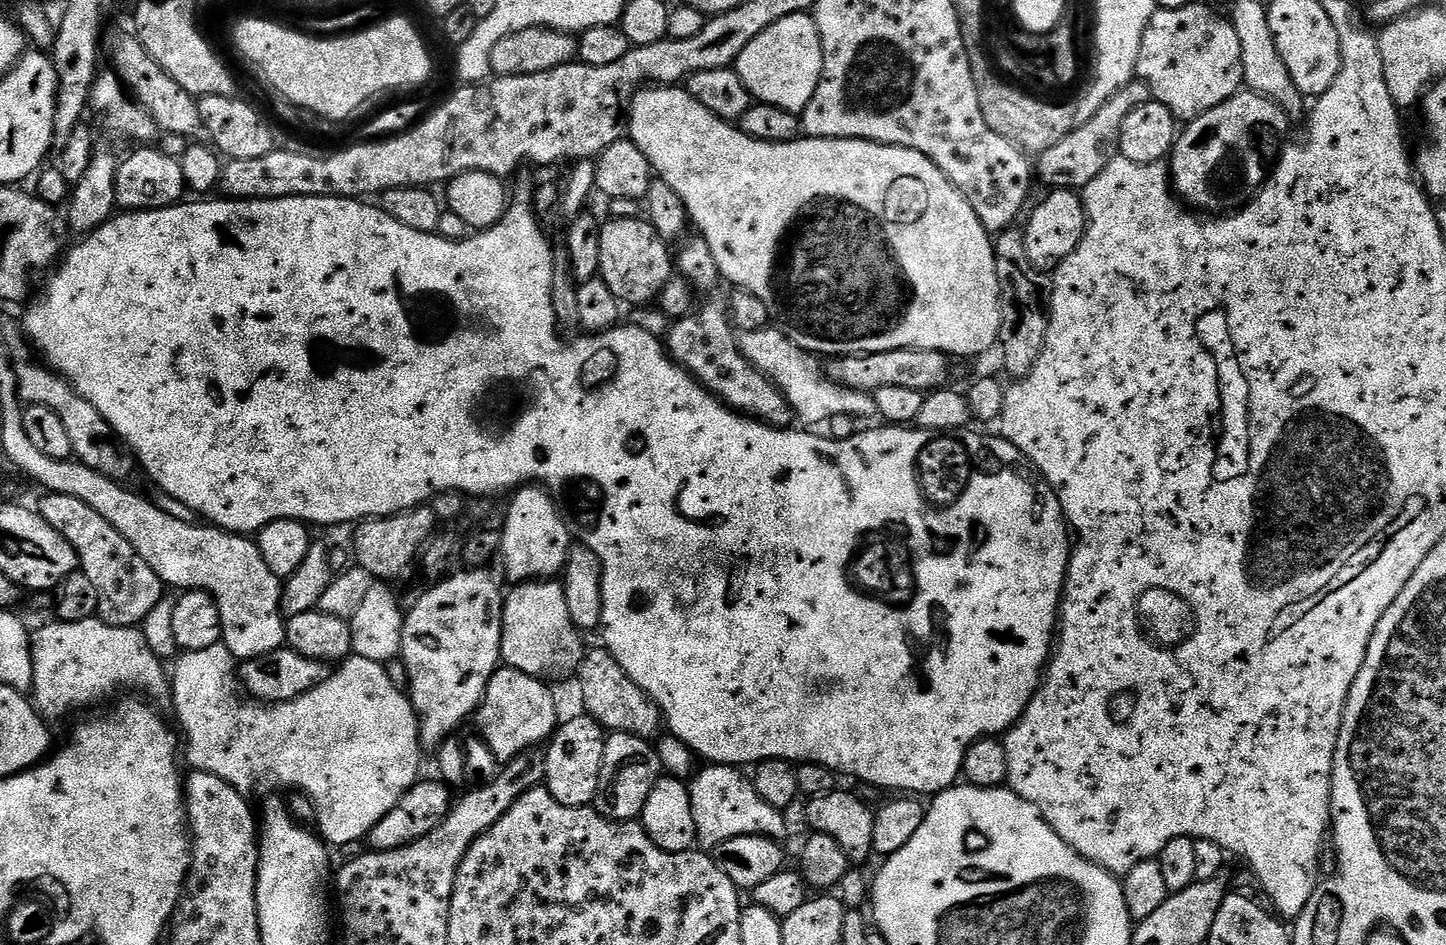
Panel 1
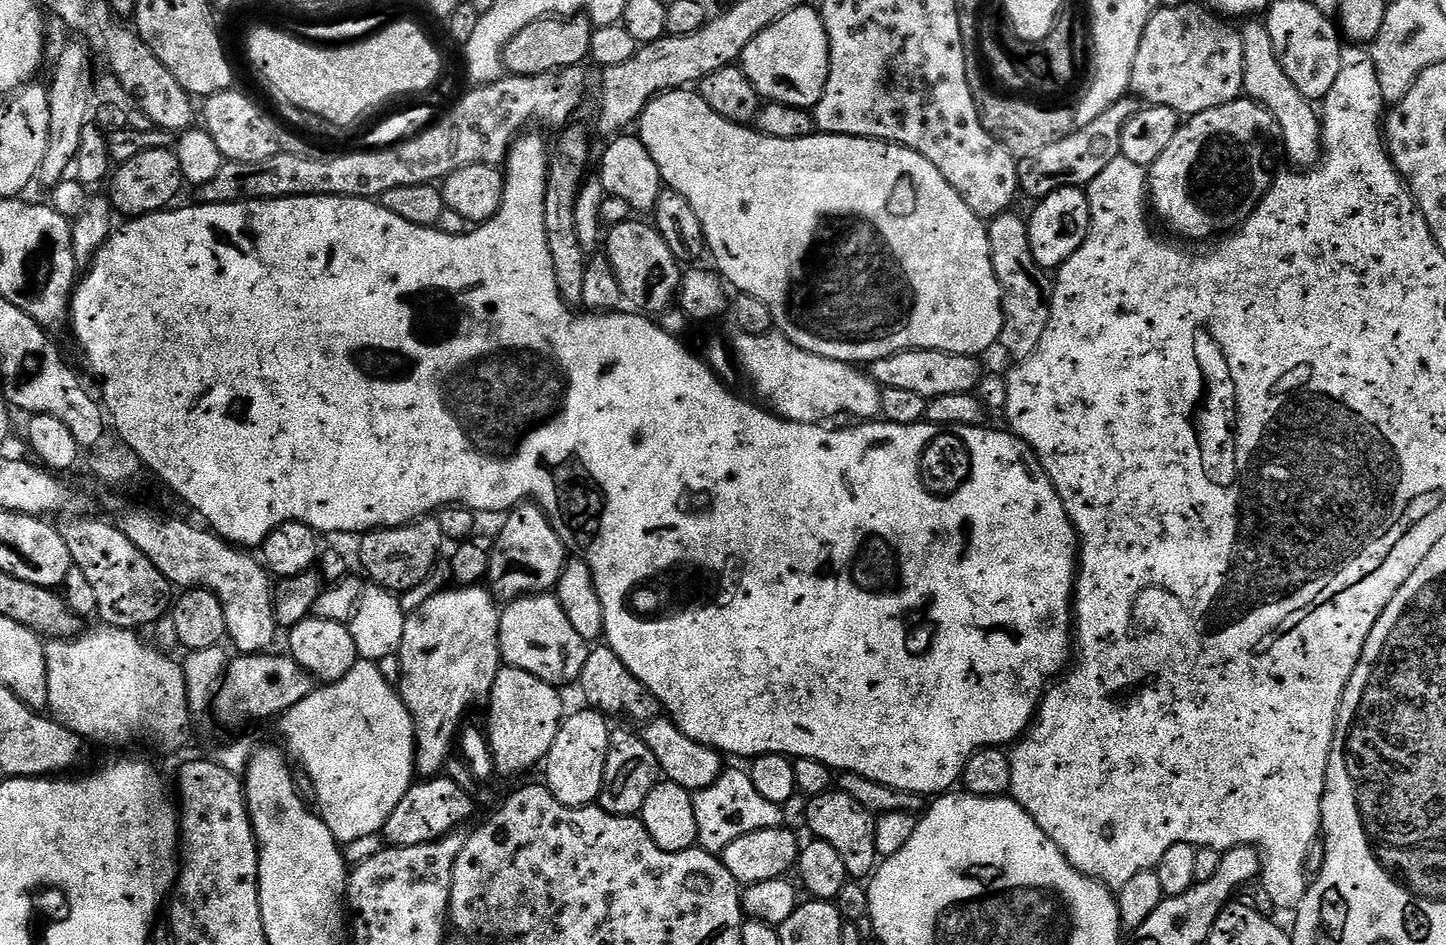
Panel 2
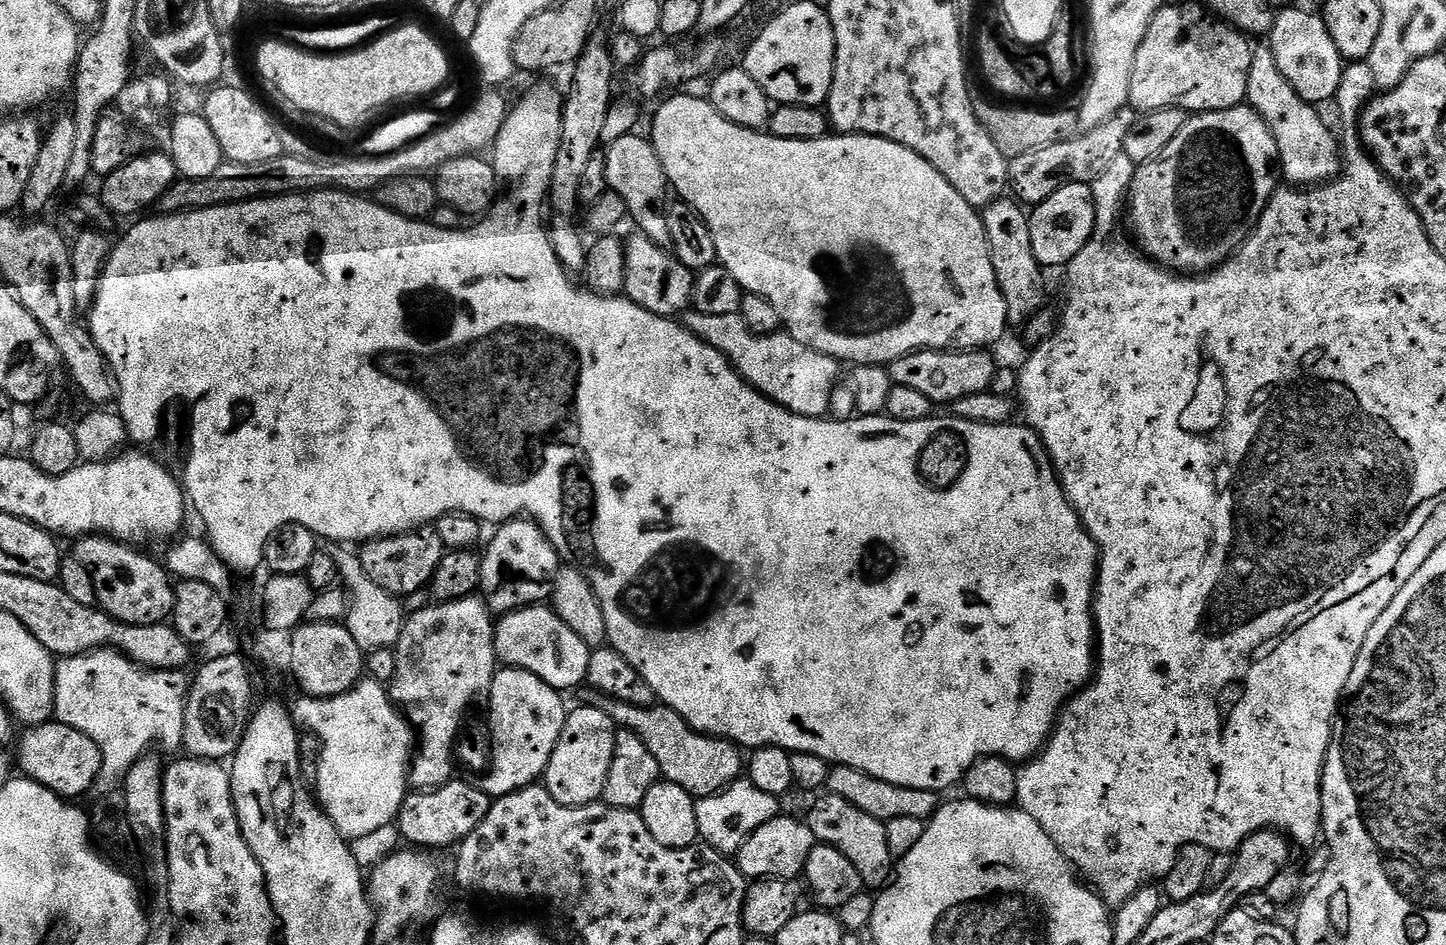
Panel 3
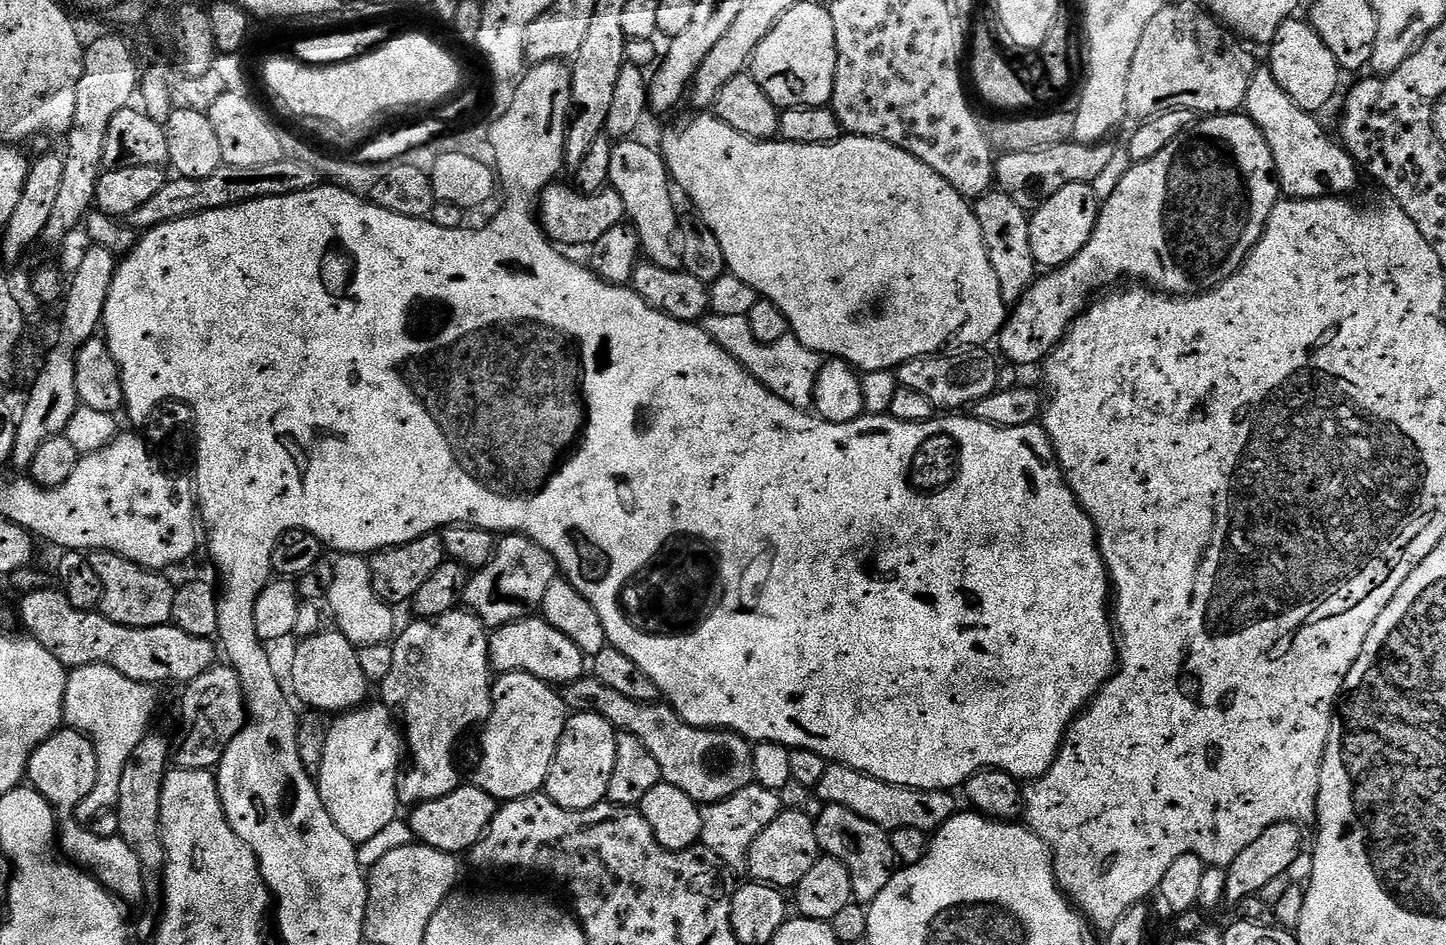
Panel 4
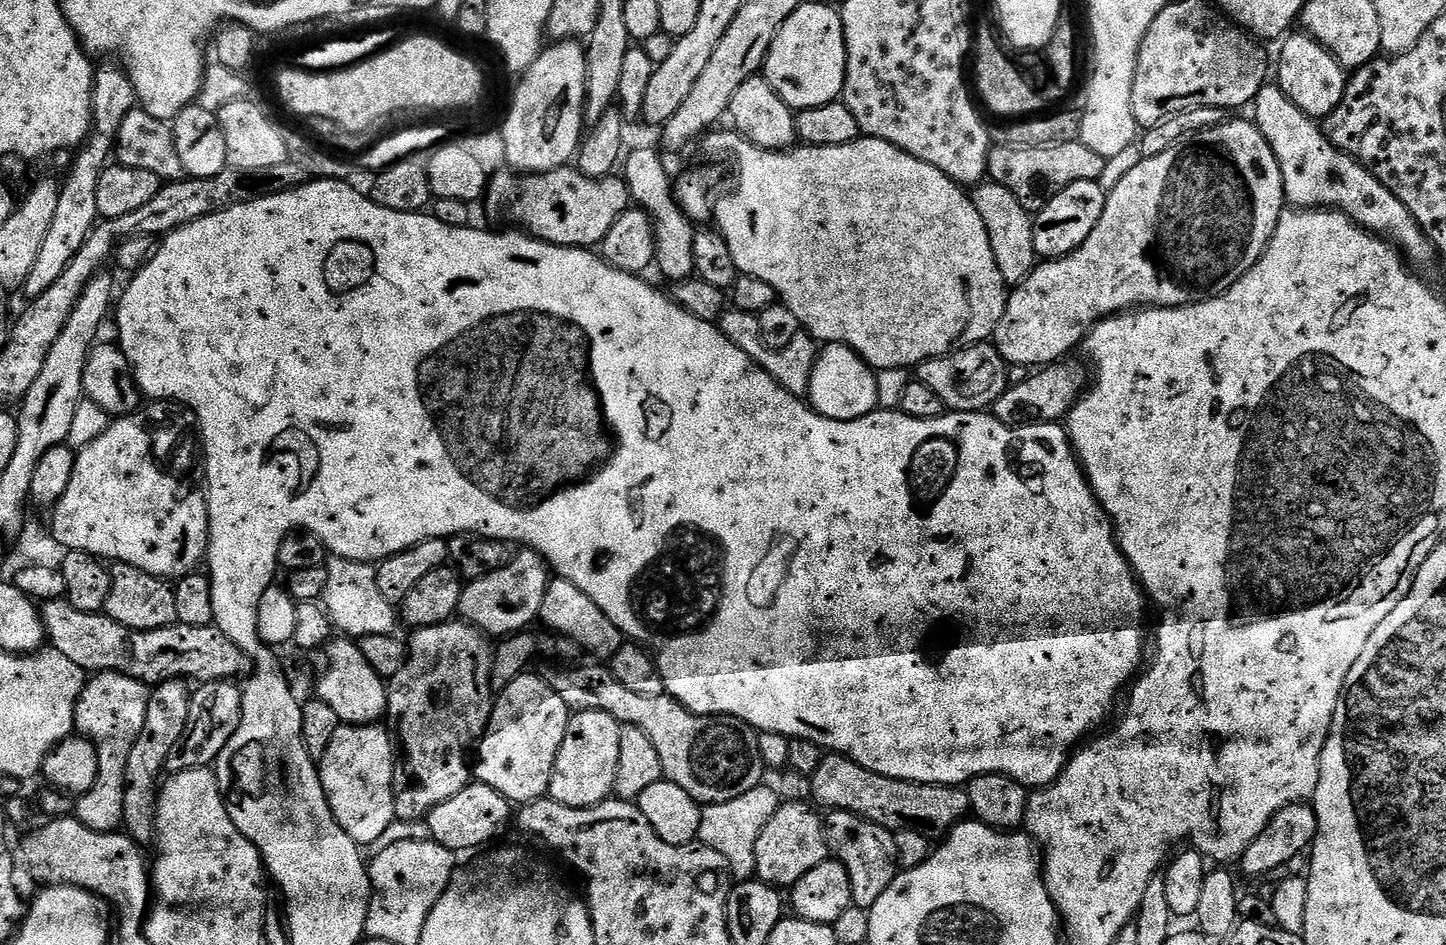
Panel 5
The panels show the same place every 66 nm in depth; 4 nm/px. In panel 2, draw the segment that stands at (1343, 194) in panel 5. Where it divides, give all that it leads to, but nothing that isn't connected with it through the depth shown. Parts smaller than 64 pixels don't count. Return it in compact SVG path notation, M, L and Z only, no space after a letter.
M1252 18L1248 25L1240 28L1242 38L1242 62L1244 63L1244 90L1243 95L1247 99L1270 110L1280 127L1280 139L1282 152L1293 160L1293 165L1300 168L1308 168L1318 164L1322 158L1322 116L1314 109L1313 101L1307 100L1302 94L1298 94L1294 82L1286 75L1286 70L1278 62L1278 54L1274 54L1274 42L1270 42L1270 30L1267 23Z

